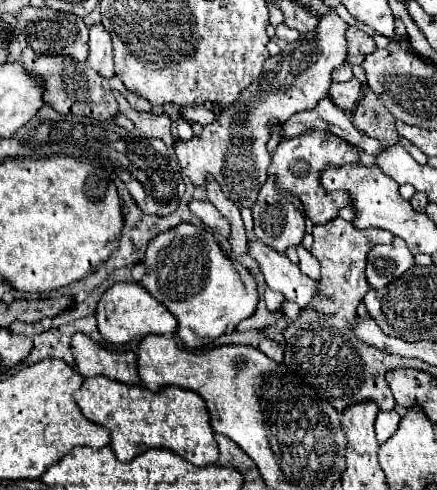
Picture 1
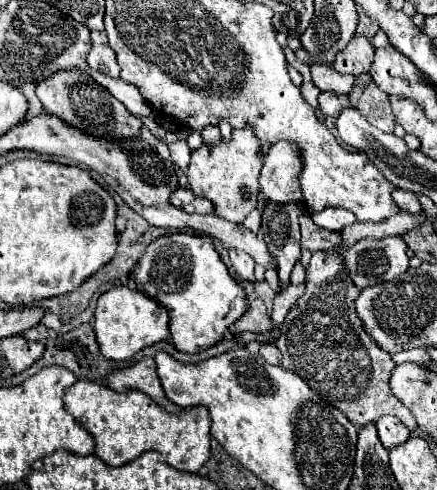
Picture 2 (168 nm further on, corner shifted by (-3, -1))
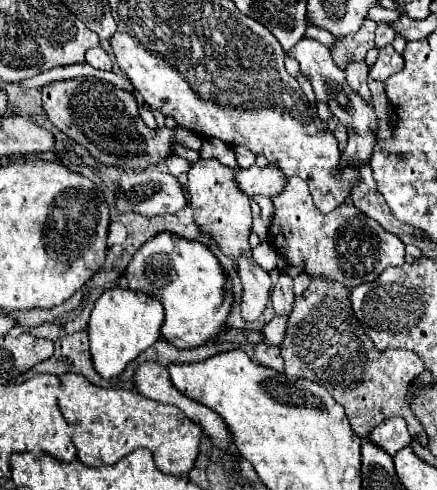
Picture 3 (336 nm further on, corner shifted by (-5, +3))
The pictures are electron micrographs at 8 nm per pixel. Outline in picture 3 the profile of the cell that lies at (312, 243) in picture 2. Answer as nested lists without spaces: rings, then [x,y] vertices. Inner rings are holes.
[[[298,176],[286,178],[284,190],[272,196],[272,204],[274,216],[272,224],[268,226],[268,242],[274,246],[278,256],[282,256],[290,266],[304,264],[304,274],[308,274],[308,278],[322,278],[326,282],[338,282],[348,288],[356,288],[358,284],[376,280],[386,268],[404,264],[404,244],[394,234],[386,232],[376,220],[364,216],[358,208],[350,204],[340,204],[340,208],[328,214],[320,212],[312,202],[308,184],[304,184],[304,180],[300,180]]]

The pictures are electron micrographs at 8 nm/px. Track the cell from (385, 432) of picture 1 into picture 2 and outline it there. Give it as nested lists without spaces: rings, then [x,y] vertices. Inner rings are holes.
[[[382,416],[376,422],[376,428],[378,428],[378,436],[380,436],[380,442],[384,444],[384,448],[398,446],[398,444],[406,442],[410,436],[410,430],[396,416]]]

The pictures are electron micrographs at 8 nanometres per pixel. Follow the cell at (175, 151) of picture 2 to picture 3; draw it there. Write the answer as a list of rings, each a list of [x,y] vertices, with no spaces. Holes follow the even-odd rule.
[[[172,154],[172,156],[166,160],[166,166],[168,166],[168,172],[170,172],[170,174],[174,174],[176,178],[180,178],[180,174],[186,174],[186,172],[188,172],[190,160]]]

